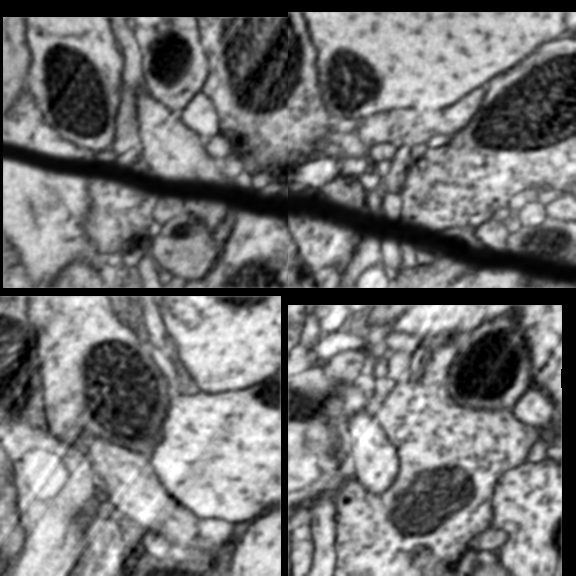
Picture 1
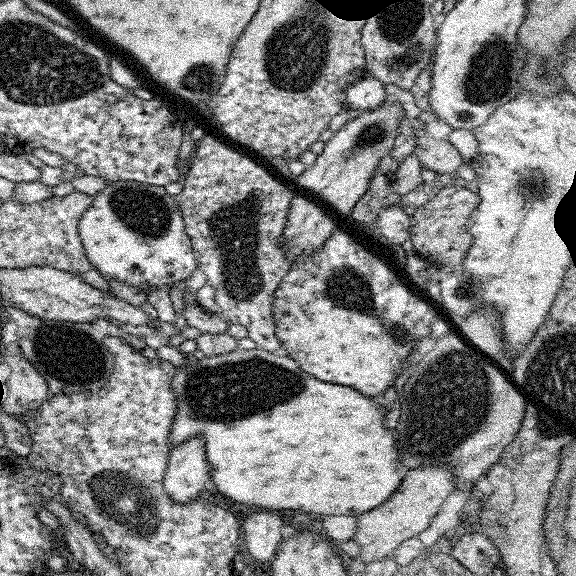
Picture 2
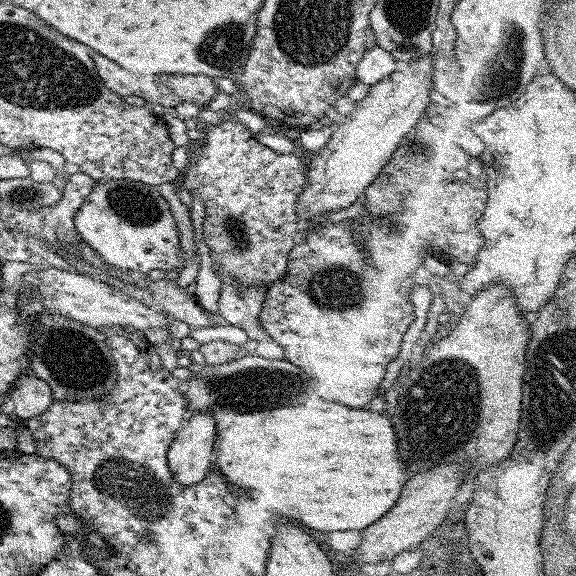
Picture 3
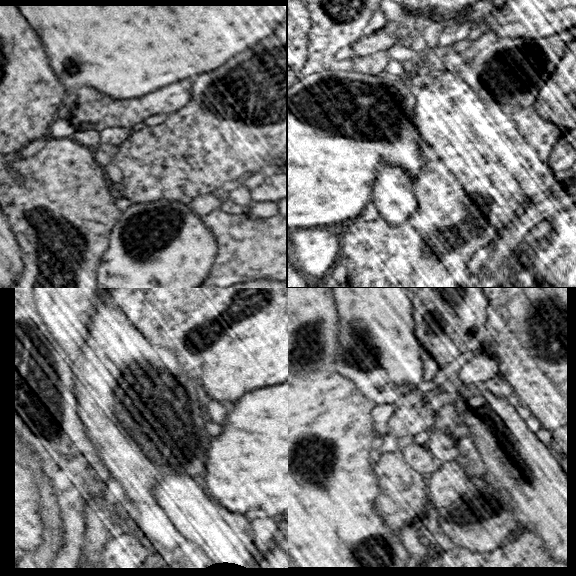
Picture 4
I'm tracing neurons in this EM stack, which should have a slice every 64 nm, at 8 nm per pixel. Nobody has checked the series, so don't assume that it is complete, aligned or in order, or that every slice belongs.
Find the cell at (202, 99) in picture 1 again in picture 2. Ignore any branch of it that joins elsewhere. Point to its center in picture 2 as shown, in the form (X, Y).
(364, 94)

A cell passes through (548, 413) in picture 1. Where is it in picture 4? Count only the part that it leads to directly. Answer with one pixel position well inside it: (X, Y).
(558, 102)

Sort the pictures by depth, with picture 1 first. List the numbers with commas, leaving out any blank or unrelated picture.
1, 3, 2, 4

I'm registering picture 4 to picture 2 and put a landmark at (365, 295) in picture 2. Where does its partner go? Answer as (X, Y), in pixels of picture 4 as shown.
(237, 301)

